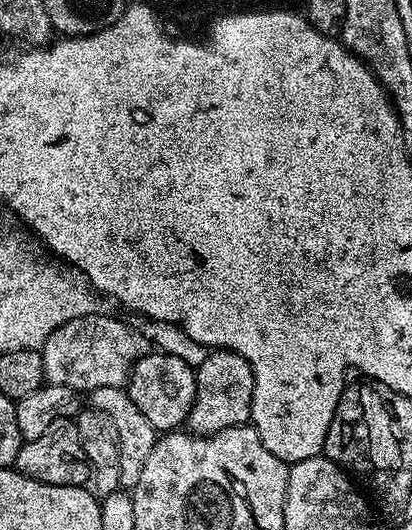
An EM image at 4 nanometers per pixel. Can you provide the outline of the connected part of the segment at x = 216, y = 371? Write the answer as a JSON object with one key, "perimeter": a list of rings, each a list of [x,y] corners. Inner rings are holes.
{"perimeter":[[[211,349],[204,364],[196,368],[198,398],[192,404],[192,412],[185,425],[192,434],[215,434],[224,428],[245,426],[250,422],[250,397],[254,395],[254,369],[246,358],[231,350]]]}

